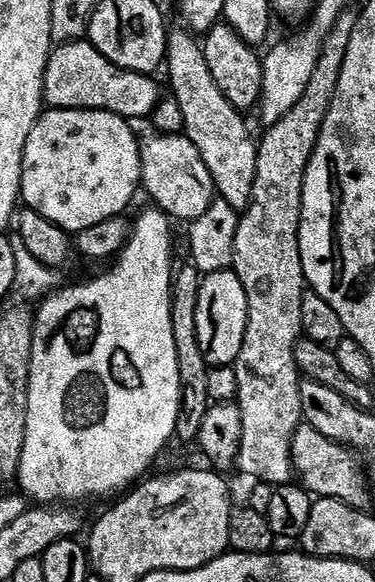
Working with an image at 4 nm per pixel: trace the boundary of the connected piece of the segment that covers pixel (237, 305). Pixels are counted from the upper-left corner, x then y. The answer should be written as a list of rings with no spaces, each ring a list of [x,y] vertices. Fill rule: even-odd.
[[[236,270],[207,273],[197,298],[197,340],[209,366],[235,365],[242,352],[248,322],[248,291]]]

